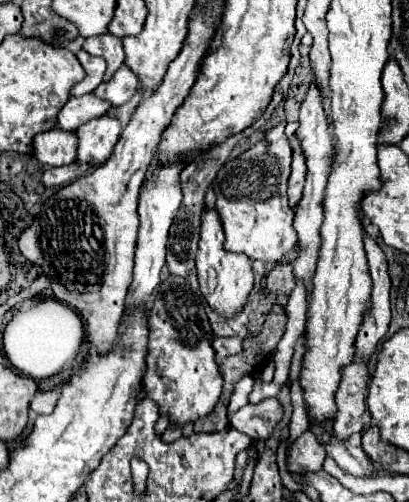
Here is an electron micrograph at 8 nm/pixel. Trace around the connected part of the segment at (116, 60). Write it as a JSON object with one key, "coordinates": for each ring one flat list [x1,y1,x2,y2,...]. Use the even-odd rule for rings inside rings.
{"coordinates":[[104,33,102,37,90,37,84,41,84,49,90,55,100,55,104,57,108,69,104,75,104,81,110,81,110,77,124,65,124,49,122,49,122,39]]}

